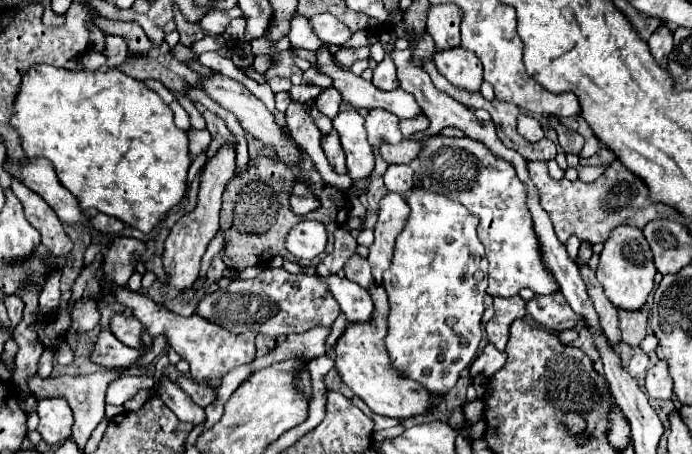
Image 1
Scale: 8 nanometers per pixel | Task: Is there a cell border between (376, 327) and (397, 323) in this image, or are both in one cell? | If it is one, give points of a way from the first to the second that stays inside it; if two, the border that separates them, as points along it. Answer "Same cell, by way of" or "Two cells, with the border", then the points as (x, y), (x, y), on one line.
Two cells, with the border (383, 286), (385, 287), (387, 295), (389, 296), (389, 318), (387, 319), (387, 337), (385, 337), (384, 344), (387, 353), (390, 357), (390, 365)

